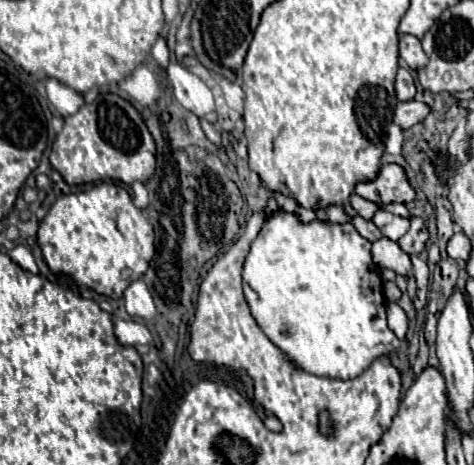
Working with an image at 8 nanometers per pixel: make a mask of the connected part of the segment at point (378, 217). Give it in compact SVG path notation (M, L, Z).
M384 209L376 211L376 215L372 217L372 223L382 231L384 237L388 237L392 241L398 241L410 227L410 219L394 215L394 213L384 211Z

